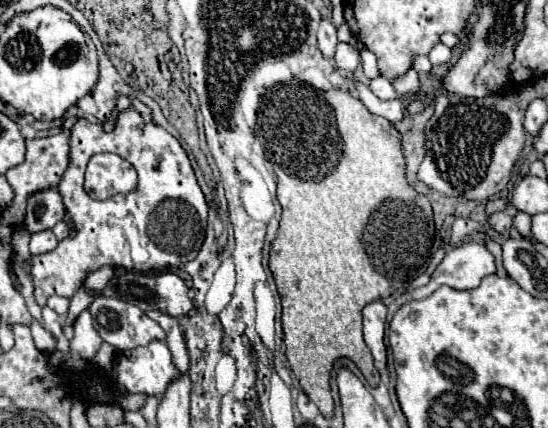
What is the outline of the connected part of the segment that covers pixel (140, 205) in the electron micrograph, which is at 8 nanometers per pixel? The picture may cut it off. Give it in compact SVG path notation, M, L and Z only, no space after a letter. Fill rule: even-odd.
M128 108L118 114L116 128L106 134L102 130L102 124L92 124L84 118L80 118L72 126L72 138L70 138L70 166L64 172L58 192L64 200L64 206L68 214L74 220L76 226L76 236L62 240L52 252L32 256L32 278L34 278L34 298L40 306L46 306L46 300L50 296L66 296L72 298L74 292L82 286L84 278L102 268L102 266L120 266L126 270L140 270L140 272L150 272L150 270L172 270L178 268L180 264L186 264L188 260L194 260L202 242L204 242L204 232L206 232L206 216L208 216L208 206L206 198L196 182L194 170L190 166L190 160L180 146L180 142L168 134L164 128L156 126L154 122L142 120L142 116L134 110ZM96 152L114 152L126 158L134 168L138 170L138 188L126 196L112 196L108 200L92 200L84 192L84 168L86 160L94 156Z

